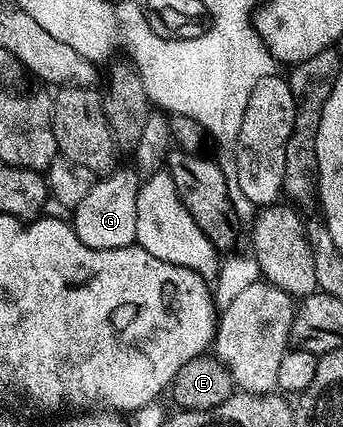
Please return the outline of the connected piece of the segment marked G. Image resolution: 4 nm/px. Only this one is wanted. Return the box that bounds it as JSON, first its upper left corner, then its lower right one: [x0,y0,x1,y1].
[70,166,141,250]

